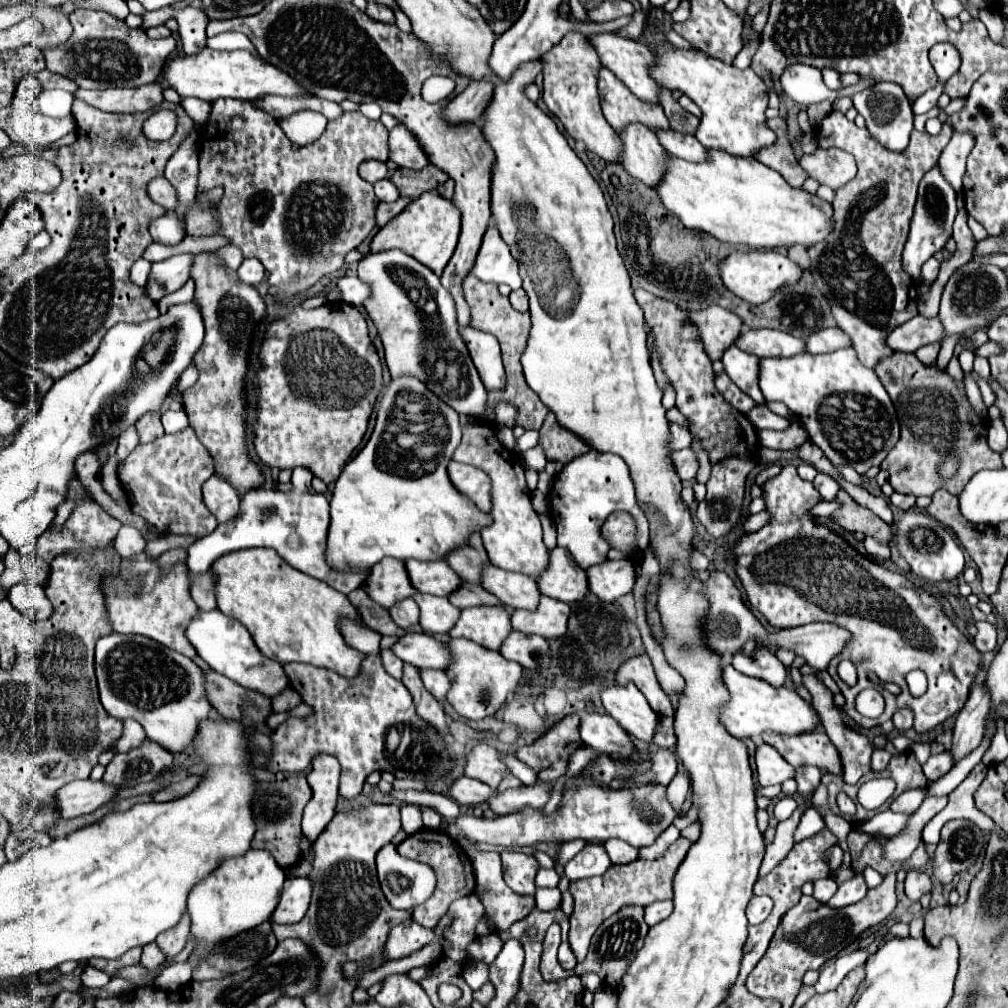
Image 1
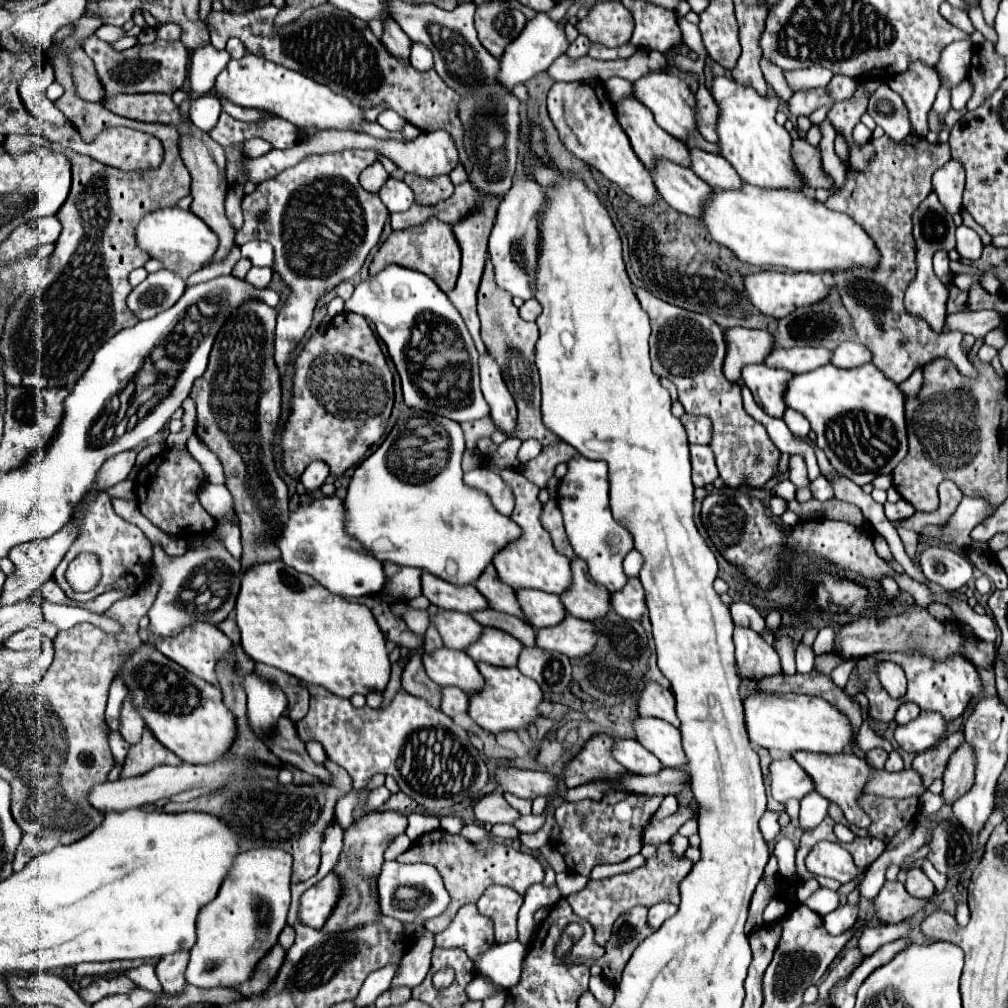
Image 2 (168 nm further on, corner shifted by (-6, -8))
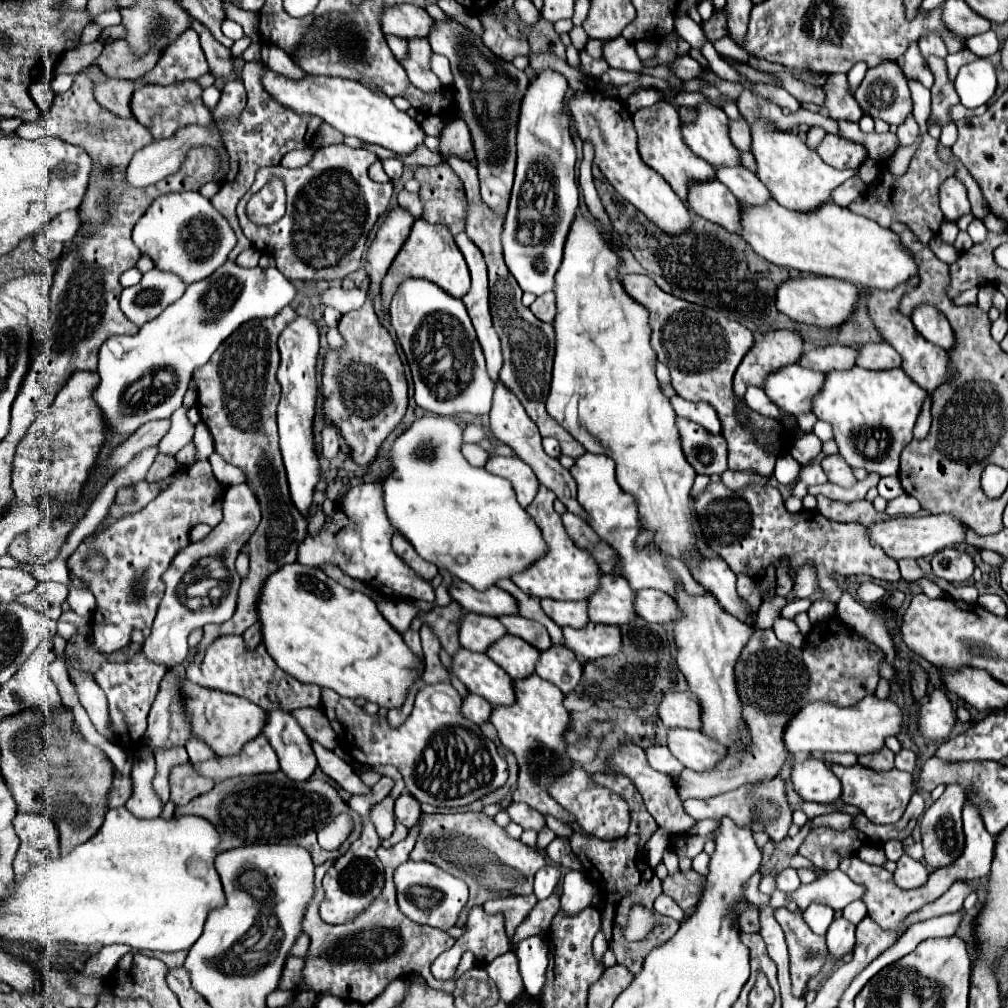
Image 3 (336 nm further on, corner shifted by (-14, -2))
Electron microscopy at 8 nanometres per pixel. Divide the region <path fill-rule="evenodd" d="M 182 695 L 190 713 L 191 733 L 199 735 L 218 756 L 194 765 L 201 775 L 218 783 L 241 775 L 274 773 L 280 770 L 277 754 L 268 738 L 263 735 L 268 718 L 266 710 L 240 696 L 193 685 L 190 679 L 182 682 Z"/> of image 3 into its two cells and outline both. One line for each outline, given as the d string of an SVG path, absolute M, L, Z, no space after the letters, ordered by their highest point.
M190 679L182 682L182 695L185 707L190 713L191 733L199 735L218 757L240 754L245 744L263 733L268 712L250 700L193 685Z
M263 733L245 744L240 754L206 760L195 764L194 768L215 783L241 775L274 773L280 770L277 754Z

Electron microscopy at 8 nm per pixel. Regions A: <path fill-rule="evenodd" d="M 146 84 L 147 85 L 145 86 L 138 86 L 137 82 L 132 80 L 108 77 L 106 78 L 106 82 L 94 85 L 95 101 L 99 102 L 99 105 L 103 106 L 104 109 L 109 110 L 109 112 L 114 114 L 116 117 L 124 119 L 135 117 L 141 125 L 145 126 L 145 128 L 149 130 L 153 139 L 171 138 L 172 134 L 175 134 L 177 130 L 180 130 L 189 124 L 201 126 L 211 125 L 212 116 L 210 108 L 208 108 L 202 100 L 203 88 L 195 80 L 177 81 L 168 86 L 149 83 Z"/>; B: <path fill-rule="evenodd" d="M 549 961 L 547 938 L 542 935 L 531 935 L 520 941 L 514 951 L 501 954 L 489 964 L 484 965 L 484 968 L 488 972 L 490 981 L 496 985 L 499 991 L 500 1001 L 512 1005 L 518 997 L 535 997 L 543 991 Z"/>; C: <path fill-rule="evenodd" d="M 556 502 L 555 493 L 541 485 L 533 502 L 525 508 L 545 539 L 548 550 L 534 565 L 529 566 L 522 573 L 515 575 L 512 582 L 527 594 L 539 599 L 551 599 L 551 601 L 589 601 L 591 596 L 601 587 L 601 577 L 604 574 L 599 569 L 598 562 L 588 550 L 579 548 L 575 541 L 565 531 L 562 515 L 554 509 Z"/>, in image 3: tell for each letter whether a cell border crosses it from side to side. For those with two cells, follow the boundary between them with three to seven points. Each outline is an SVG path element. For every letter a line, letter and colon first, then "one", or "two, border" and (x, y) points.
A: two, border (137, 84), (130, 100), (130, 110), (133, 116)
B: two, border (514, 950), (519, 973), (525, 995)
C: one

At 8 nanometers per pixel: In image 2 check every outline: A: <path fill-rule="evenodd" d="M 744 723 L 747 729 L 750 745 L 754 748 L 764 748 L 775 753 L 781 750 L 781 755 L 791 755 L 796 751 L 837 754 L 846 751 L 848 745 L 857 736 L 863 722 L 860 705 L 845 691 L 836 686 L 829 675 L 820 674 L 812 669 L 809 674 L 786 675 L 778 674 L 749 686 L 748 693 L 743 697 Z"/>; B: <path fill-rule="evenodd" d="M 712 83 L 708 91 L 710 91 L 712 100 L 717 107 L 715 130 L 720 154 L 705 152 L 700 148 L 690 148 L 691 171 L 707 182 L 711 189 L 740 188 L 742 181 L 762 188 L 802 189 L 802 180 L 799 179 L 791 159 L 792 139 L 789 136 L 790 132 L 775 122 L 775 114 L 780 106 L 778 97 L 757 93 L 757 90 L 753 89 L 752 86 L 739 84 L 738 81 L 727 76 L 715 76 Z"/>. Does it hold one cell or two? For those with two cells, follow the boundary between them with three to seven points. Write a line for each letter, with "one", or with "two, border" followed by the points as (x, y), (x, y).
A: two, border (755, 685), (767, 691), (822, 697), (846, 717), (853, 738)
B: two, border (720, 154), (732, 168), (741, 181)

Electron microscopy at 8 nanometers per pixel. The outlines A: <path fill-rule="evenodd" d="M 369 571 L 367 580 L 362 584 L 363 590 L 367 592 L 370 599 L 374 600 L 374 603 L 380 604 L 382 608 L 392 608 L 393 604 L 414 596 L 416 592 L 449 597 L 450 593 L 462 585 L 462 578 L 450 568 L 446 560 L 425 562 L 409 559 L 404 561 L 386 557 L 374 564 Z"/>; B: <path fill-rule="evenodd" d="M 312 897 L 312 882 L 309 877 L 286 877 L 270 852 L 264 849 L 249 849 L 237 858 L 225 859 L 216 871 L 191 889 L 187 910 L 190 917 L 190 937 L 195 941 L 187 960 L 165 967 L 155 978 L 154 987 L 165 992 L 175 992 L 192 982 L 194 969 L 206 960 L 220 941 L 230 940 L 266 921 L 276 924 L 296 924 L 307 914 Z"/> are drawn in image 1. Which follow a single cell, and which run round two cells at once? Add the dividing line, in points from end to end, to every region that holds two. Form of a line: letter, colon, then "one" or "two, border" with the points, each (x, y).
A: two, border (405, 561), (404, 566), (410, 583), (418, 591)
B: two, border (286, 877), (278, 903), (270, 915), (270, 921)

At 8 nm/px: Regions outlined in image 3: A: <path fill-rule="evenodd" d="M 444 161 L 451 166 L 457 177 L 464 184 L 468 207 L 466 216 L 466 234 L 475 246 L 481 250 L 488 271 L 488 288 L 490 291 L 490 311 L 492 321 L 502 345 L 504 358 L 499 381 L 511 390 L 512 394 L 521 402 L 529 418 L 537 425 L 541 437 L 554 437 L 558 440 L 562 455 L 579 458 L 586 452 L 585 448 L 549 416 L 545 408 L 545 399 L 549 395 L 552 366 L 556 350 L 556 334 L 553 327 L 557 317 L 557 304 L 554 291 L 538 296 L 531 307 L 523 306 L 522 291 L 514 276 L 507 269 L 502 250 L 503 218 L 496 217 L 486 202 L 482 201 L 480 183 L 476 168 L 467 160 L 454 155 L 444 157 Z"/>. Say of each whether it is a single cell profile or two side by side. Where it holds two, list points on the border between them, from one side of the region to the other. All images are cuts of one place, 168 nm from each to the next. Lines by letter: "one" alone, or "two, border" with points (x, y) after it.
A: two, border (530, 308), (530, 311), (537, 318), (552, 325)

